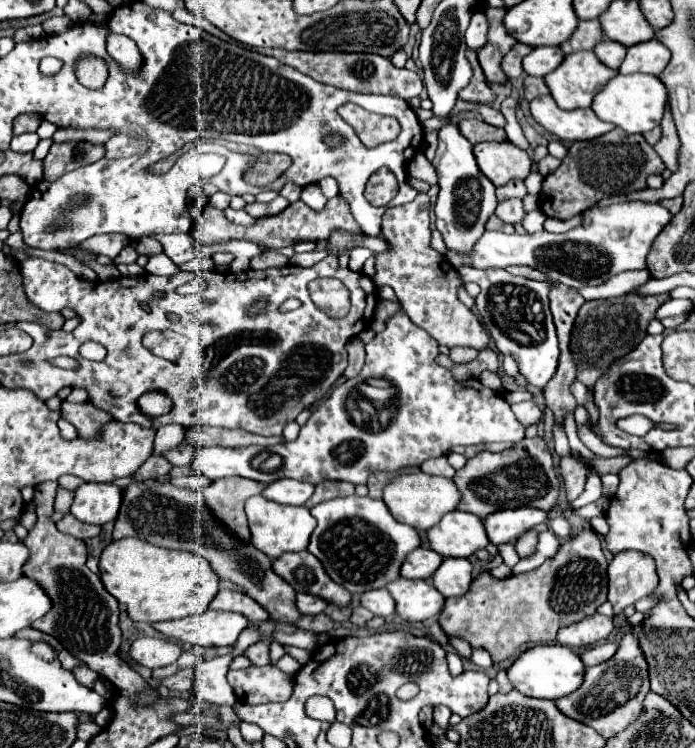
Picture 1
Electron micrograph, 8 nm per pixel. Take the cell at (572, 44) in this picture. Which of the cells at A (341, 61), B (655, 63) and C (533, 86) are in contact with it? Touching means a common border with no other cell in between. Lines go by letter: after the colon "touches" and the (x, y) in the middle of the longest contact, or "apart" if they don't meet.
A: apart
B: apart
C: apart

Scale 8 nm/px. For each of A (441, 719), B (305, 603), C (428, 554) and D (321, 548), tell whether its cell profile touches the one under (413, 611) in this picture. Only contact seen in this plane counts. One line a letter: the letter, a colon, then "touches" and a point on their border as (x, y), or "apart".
A: apart
B: apart
C: touches (414, 579)
D: touches (390, 581)

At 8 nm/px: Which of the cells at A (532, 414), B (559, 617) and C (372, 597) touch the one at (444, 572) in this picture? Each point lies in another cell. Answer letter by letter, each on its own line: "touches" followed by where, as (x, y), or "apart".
A: apart
B: touches (461, 594)
C: apart

